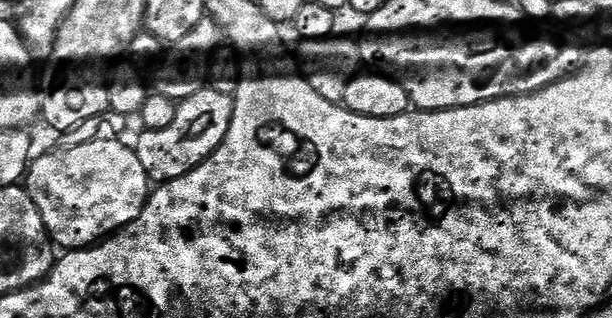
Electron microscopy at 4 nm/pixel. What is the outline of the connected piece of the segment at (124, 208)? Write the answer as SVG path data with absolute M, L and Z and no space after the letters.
M102 137L56 150L38 154L30 162L27 190L58 248L91 247L135 222L149 200L151 180L130 144L120 143L117 137Z

